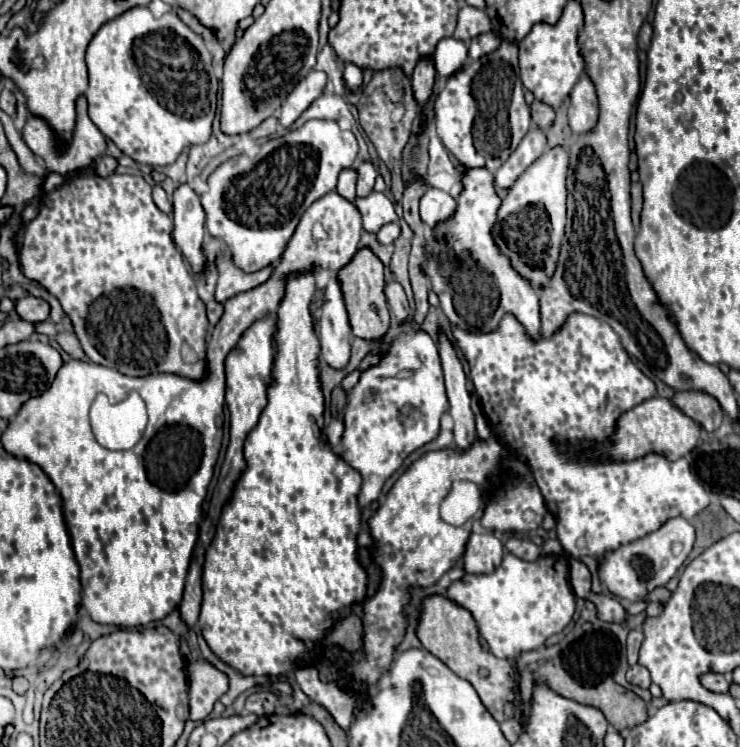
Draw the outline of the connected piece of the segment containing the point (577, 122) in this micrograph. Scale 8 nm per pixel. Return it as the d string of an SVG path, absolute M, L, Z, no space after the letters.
M588 74L580 78L580 82L570 92L570 108L568 108L570 128L578 134L594 128L598 120L598 98L596 88Z

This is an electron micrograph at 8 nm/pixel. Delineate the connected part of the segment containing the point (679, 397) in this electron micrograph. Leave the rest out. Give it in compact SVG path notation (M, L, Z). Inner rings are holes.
M676 392L672 404L686 416L690 416L706 432L718 430L724 420L720 404L704 392Z

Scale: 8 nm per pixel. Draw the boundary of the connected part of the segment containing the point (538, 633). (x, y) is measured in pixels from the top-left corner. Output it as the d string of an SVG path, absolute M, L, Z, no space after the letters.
M506 552L502 564L494 572L464 574L450 584L446 596L474 616L480 638L494 656L512 660L520 652L542 648L546 638L562 632L576 612L576 596L570 588L570 568L568 560L562 556L540 556L534 562L526 562Z

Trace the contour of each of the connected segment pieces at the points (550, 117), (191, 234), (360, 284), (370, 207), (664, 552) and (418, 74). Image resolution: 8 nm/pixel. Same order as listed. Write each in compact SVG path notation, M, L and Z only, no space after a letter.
M534 100L534 104L530 106L530 110L532 110L532 120L534 120L534 124L536 124L540 130L546 132L546 130L554 124L554 116L556 116L556 114L554 114L554 110L552 110L550 106Z
M188 184L176 188L172 208L174 244L192 266L192 274L202 278L208 264L206 254L202 250L202 242L206 236L206 212L200 204L198 194Z
M360 248L350 264L338 272L338 280L342 284L342 294L354 336L364 340L382 340L390 328L390 312L384 296L384 266L378 256L368 248Z
M370 192L364 198L358 198L354 202L354 206L360 210L362 214L362 224L366 232L376 234L384 224L396 222L396 210L394 204L386 198L384 192Z
M672 518L660 530L650 532L648 536L632 544L620 546L614 552L608 552L600 560L600 580L614 596L626 600L640 600L650 590L664 586L678 572L678 568L688 558L692 546L694 546L694 526L684 518Z
M432 56L420 58L420 62L416 64L414 74L412 74L414 96L416 96L416 100L418 100L420 106L430 98L432 84L434 84L434 76L436 76L436 68L432 68Z

